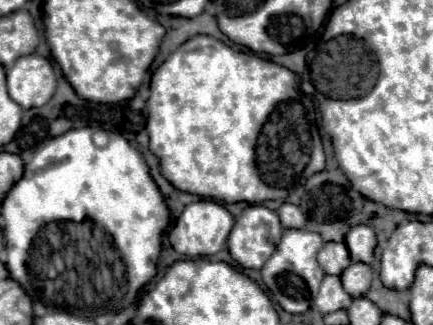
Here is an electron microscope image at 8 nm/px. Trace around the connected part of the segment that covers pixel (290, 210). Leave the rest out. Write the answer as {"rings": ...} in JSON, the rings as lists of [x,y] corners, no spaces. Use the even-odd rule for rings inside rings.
{"rings":[[[287,202],[277,210],[277,214],[279,214],[279,218],[281,218],[283,228],[303,228],[303,226],[305,226],[305,220],[307,220],[299,206],[287,204]]]}

